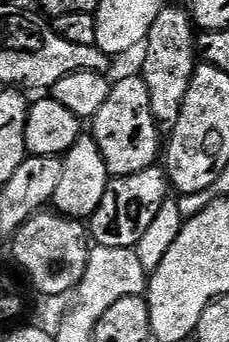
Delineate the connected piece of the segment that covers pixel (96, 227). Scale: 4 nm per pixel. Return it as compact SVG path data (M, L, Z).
M152 166L137 174L117 176L112 179L105 190L105 198L101 198L101 206L89 217L89 235L96 245L101 247L123 247L134 249L145 237L145 232L157 217L162 204L169 199L169 179L162 167Z

